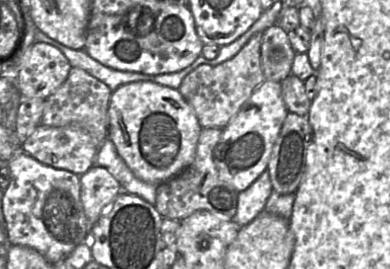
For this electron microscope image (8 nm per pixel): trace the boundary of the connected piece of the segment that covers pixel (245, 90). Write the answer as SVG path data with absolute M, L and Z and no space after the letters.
M256 33L231 59L216 65L202 64L181 82L178 91L191 106L202 128L225 128L265 80L261 62L263 33Z

